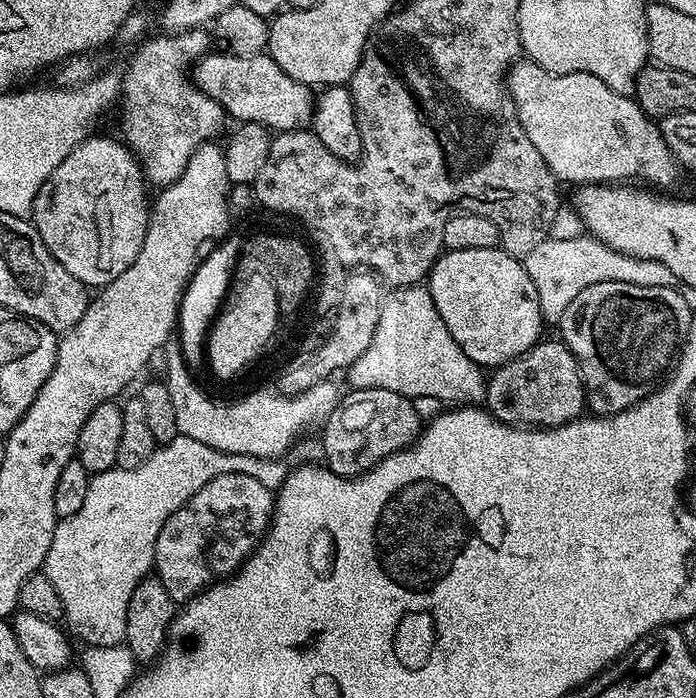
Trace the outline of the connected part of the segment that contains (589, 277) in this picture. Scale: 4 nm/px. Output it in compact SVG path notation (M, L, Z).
M591 234L583 235L543 240L522 258L526 274L530 274L534 290L538 290L538 306L549 325L559 325L562 314L566 314L566 306L570 306L586 286L598 282L634 282L634 286L652 286L658 278L666 278L666 270L658 270L658 262L627 256Z

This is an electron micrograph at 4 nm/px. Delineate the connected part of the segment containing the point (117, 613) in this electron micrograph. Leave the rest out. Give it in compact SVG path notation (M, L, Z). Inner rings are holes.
M177 435L168 444L157 447L152 453L152 457L148 459L142 466L137 468L111 468L105 472L97 472L90 479L90 490L86 490L86 498L82 501L82 507L74 514L70 514L70 518L65 520L57 519L56 529L54 529L54 538L50 542L50 550L44 559L44 567L42 574L46 578L50 578L50 582L54 582L54 590L58 590L58 598L62 598L62 606L64 607L63 619L68 620L67 627L70 629L71 635L77 641L85 640L83 643L94 647L110 647L115 644L124 644L124 635L126 634L126 606L130 606L130 594L134 594L134 586L138 586L140 580L145 579L153 571L156 562L156 543L158 542L158 534L162 530L162 526L170 514L182 507L190 498L194 498L194 494L198 494L198 490L202 490L202 486L206 486L206 482L210 482L210 478L218 478L218 474L250 474L250 478L258 478L258 482L262 482L266 487L273 490L279 489L283 484L285 476L288 475L289 465L284 465L283 459L264 459L262 457L247 456L240 453L226 453L222 450L214 449L197 439L188 438L186 436Z

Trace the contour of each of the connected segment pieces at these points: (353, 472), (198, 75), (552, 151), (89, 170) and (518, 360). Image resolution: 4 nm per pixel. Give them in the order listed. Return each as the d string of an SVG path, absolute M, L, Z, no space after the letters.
M354 388L345 391L341 395L340 401L337 402L336 408L333 412L328 415L327 419L323 422L322 433L324 432L324 460L323 463L330 469L334 474L339 476L361 476L364 472L368 472L378 462L382 462L387 456L393 456L395 452L400 452L404 448L407 448L416 443L417 436L422 431L422 419L420 420L420 412L415 408L413 401L409 397L403 396L402 394L394 394L394 390L382 390L381 388Z
M212 50L195 61L190 79L206 95L218 100L225 113L240 124L262 124L279 134L304 130L312 123L313 89L290 78L290 74L286 74L270 55L230 56L226 52Z
M524 58L511 65L506 76L506 87L511 95L512 104L516 107L516 116L520 119L521 126L526 130L526 138L530 138L530 142L534 142L538 154L542 154L546 166L550 166L557 181L564 183L565 180L566 183L572 184L571 186L616 186L621 182L635 181L632 179L637 176L640 180L649 180L653 184L649 185L656 190L668 190L664 188L670 187L675 182L678 165L666 146L664 135L660 133L657 121L644 113L632 96L623 96L610 90L610 86L606 86L606 82L602 82L602 78L594 78L594 74L586 74L585 72L548 72L541 64L534 64L531 60Z
M89 135L66 158L62 158L62 166L42 182L42 190L34 198L31 222L38 230L42 242L46 242L46 250L74 274L83 284L103 286L114 282L138 258L138 250L142 250L142 242L148 229L149 201L144 201L146 181L144 169L140 161L132 155L127 143L119 139L111 140L108 136Z
M541 339L529 352L515 356L501 364L487 377L488 398L487 411L495 420L513 426L531 426L534 428L557 428L560 424L568 424L577 419L585 411L584 379L580 377L580 367L574 354L559 339Z

